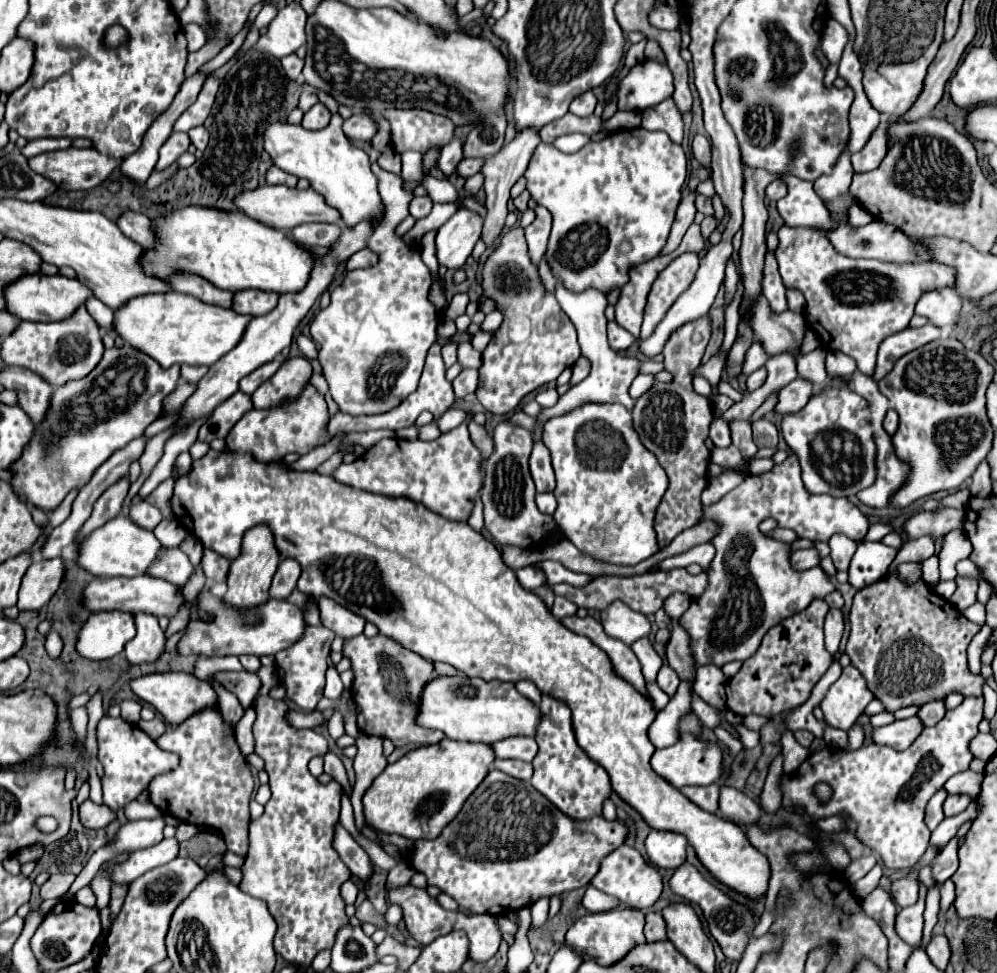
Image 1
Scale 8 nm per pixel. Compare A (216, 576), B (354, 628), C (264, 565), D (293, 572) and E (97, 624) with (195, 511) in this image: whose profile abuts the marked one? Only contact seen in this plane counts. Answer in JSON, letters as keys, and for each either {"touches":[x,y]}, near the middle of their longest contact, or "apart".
{"A":{"touches":[217,552]},"B":{"touches":[343,606]},"C":{"touches":[252,528]},"D":{"touches":[299,566]},"E":"apart"}

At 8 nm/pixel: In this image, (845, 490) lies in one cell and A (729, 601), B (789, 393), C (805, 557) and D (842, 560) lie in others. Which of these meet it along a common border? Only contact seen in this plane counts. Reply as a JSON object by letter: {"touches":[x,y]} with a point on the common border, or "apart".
{"A":{"touches":[804,484]},"B":{"touches":[803,407]},"C":"apart","D":"apart"}

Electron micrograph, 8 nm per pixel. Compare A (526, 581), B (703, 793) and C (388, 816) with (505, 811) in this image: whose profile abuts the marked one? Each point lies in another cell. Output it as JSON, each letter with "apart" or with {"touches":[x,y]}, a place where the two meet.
{"A":"apart","B":"apart","C":{"touches":[458,812]}}

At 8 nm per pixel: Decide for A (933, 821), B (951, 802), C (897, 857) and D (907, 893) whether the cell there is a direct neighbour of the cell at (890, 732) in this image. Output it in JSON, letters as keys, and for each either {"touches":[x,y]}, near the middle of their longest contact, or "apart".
{"A":"apart","B":"apart","C":{"touches":[899,750]},"D":"apart"}

